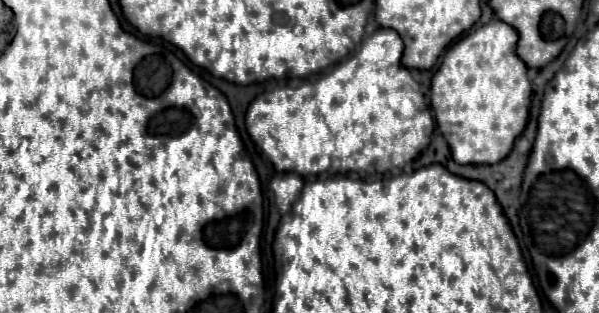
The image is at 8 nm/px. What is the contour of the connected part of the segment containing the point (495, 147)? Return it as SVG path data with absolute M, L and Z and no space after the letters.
M493 19L463 35L447 53L431 79L431 107L455 163L493 165L509 155L529 115L531 83L525 63L515 55L517 31Z

